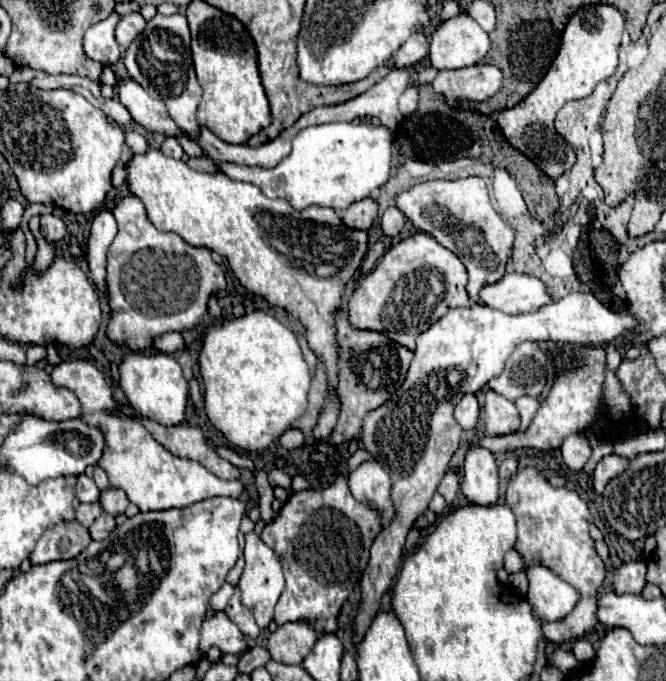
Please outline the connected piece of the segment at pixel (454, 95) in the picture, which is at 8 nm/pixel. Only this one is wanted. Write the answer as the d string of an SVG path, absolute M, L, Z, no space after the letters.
M476 64L460 70L442 70L434 78L432 86L436 92L444 94L452 106L456 106L460 100L482 102L500 90L502 74L496 66Z

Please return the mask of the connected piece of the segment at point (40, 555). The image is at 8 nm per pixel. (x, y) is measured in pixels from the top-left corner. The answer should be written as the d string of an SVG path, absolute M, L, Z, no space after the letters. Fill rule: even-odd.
M76 520L60 522L42 534L34 552L30 554L30 562L48 564L54 560L68 560L78 556L90 542L88 530Z

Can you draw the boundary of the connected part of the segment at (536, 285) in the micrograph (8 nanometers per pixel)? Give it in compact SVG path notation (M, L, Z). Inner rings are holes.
M510 272L504 280L484 286L480 298L494 310L506 314L536 312L542 306L552 304L550 286L532 274Z

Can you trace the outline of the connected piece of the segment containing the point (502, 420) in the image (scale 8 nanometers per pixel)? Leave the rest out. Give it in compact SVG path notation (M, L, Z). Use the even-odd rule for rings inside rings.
M488 390L484 396L484 428L490 436L512 434L520 426L520 416L514 402Z

